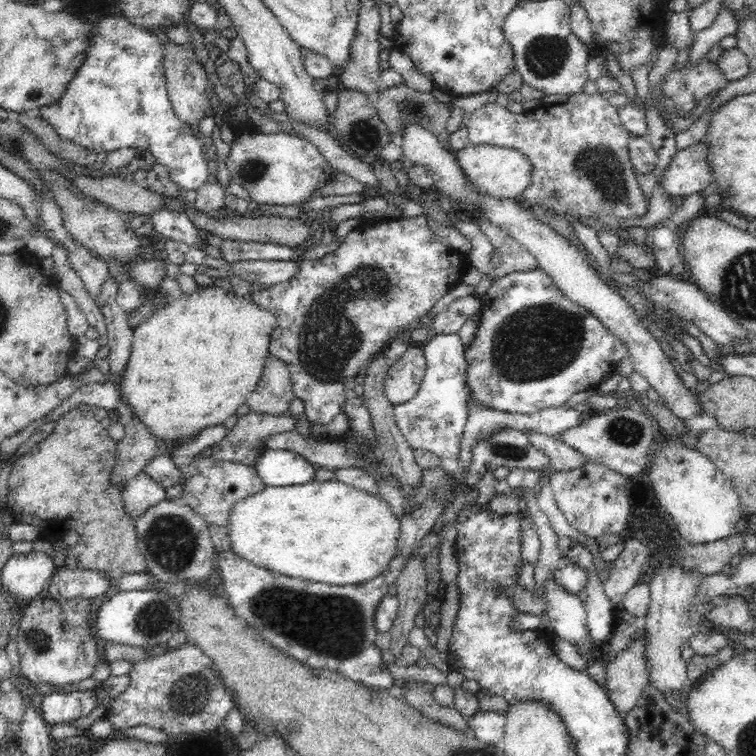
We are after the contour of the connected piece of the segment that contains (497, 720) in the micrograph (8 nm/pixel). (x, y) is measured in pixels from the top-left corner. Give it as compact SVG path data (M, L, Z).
M485 709L467 718L468 730L472 736L490 745L502 742L506 722L506 715Z

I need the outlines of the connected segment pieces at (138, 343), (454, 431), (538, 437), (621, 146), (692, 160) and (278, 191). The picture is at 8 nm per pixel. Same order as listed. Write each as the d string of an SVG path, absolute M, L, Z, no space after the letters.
M214 284L197 287L199 288L198 291L188 294L188 296L183 293L177 300L171 300L166 307L156 311L152 318L148 318L146 322L142 322L136 330L133 330L130 360L128 360L126 369L122 371L122 374L117 379L113 379L121 400L131 408L134 415L144 421L146 428L152 433L152 437L169 445L194 439L202 430L212 426L223 425L226 418L230 418L232 414L237 414L237 410L242 404L246 403L248 395L254 392L254 389L258 386L265 362L270 357L270 343L278 331L276 317L267 312L266 309L258 307L252 301L252 296L247 295L246 297L238 298L231 287L228 290L223 290Z
M436 334L423 345L427 370L419 391L408 402L394 408L398 429L414 449L428 450L442 458L456 460L460 454L462 436L468 418L468 361L458 334Z
M528 432L530 445L542 452L551 460L553 468L558 471L567 471L583 467L588 458L574 448L560 441L556 436L546 436L536 432Z
M580 93L578 95L570 96L569 100L564 103L558 104L547 104L545 107L540 107L531 112L523 112L520 114L512 113L508 111L506 107L496 103L488 103L480 108L476 109L471 113L471 118L467 124L468 134L470 137L471 144L489 144L490 146L496 146L498 148L513 148L518 152L521 152L532 165L532 178L530 184L525 188L525 191L520 194L516 199L519 200L524 206L540 213L540 208L550 208L555 214L560 214L560 216L573 216L578 218L576 222L584 224L584 218L594 218L598 220L598 227L600 224L605 223L610 228L618 227L619 220L628 220L628 218L639 218L644 216L648 211L649 201L646 200L642 189L638 184L638 178L636 178L636 172L633 170L632 163L629 161L629 150L628 143L631 133L628 132L626 127L622 125L620 117L618 117L618 108L612 106L609 100L604 100L601 94L584 94Z
M700 141L696 145L692 145L682 150L677 150L673 155L668 167L658 177L658 185L662 190L670 196L690 196L701 192L710 183L713 182L713 172L707 161L709 146L705 141Z
M254 126L250 135L238 135L234 133L233 141L229 155L225 164L231 176L230 182L240 184L251 196L251 200L256 200L259 204L268 204L268 206L290 206L291 204L300 204L308 197L316 195L316 190L322 188L331 174L334 172L330 163L319 153L318 147L308 142L299 135L290 135L289 133L262 133Z

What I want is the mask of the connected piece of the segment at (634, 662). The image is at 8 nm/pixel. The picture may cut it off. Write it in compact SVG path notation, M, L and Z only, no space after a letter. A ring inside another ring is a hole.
M640 631L636 640L616 654L606 666L606 694L616 712L626 716L638 702L643 688L649 684L649 668L645 659L645 640Z

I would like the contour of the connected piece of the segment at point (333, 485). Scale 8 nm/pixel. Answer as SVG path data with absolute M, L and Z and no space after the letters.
M315 481L294 486L266 486L252 496L236 501L225 526L230 548L238 556L290 578L324 582L336 586L360 584L374 579L389 565L397 551L401 519L380 497L340 481Z

